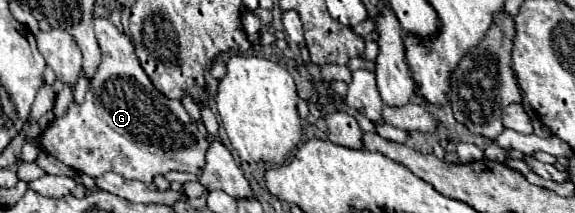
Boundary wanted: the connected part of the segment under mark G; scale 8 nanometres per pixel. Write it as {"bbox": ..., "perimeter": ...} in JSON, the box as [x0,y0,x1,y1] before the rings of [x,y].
{"bbox":[40,19,210,185],"perimeter":[[[94,19],[94,29],[98,45],[102,49],[102,63],[90,83],[86,101],[82,105],[72,103],[64,117],[54,119],[44,129],[40,137],[42,149],[52,157],[60,159],[70,169],[86,173],[94,179],[108,171],[114,171],[124,179],[138,179],[148,185],[156,175],[164,175],[166,171],[186,171],[200,175],[204,169],[204,155],[210,143],[202,137],[196,121],[192,121],[192,117],[182,107],[182,101],[168,99],[154,89],[152,81],[140,67],[132,41],[124,33],[120,33],[108,19]]]}

